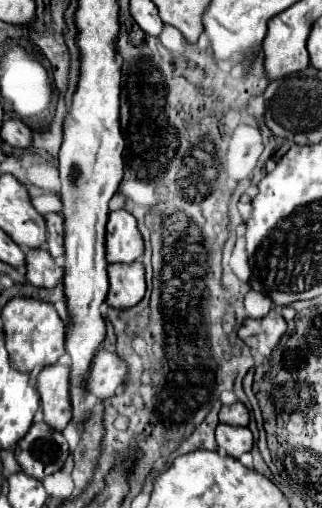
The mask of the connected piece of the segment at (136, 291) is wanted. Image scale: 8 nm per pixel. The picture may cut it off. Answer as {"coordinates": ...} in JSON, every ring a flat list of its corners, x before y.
{"coordinates":[[140,261,110,265,108,281,110,281,110,291,106,303,116,309,134,307,146,293,144,265]]}

